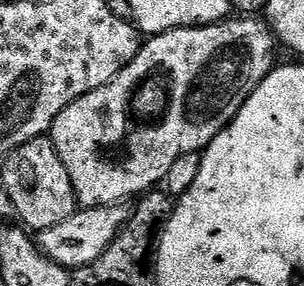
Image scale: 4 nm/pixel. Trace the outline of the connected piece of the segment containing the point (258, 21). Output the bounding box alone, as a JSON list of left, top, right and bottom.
[50,16,277,207]

